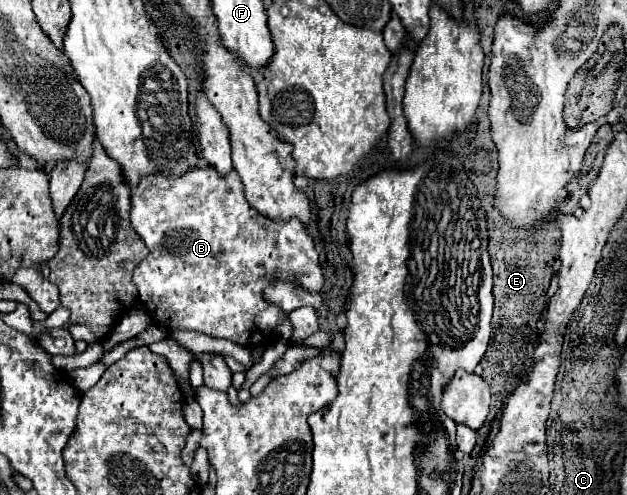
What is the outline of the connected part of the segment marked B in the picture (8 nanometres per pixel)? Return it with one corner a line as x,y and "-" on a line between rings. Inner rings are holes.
195,167
195,169
191,169
189,173
185,173
183,177
177,177
177,179
165,177
165,175
147,175
147,177
143,177
139,181
139,185
131,189
131,225
137,231
137,235
143,239
147,249
149,249
149,255
145,257
145,261
133,273
133,283
137,285
139,299
141,299
143,307
147,309
147,313
151,315
153,323
163,327
165,331
187,329
187,331
205,333
205,335
215,337
215,339
229,339
229,341
233,341
233,343
237,343
241,347
247,347
247,349
257,349
257,347
263,347
267,341
271,343
273,333
279,327
279,321
285,321
289,317
287,311
283,311
281,307
277,307
277,305
273,305
273,303
269,303
265,299
265,289
269,285
273,285
283,275
285,275
285,281
289,281
293,285
299,285
307,293
321,293
321,289
325,285
323,271
321,271
321,265
319,265
319,255
317,255
317,251
313,247
313,239
309,237
307,229
297,219
273,221
273,219
267,219
267,217
259,215
247,203
245,193
243,193
243,183
241,183
241,179
239,179
239,175
235,171
231,171
227,177
221,177
213,167

